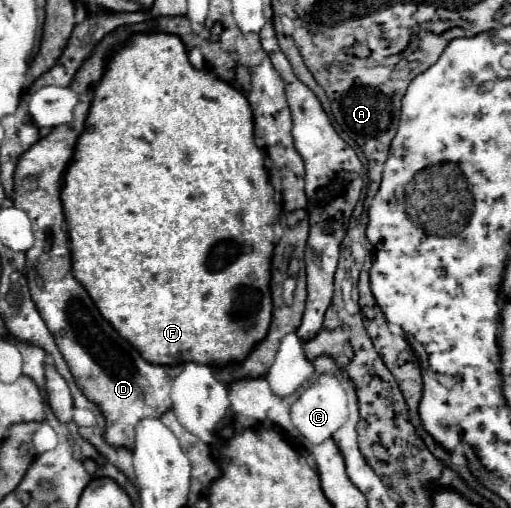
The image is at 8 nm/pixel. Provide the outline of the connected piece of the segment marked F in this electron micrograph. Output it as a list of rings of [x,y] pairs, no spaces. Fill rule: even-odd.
[[[152,32],[132,34],[126,44],[114,52],[108,60],[100,84],[94,88],[92,108],[86,118],[86,130],[80,134],[72,162],[64,174],[62,184],[62,208],[68,222],[68,234],[72,240],[72,272],[76,252],[74,278],[88,290],[96,302],[100,314],[116,328],[116,332],[132,342],[148,362],[176,366],[182,362],[200,362],[208,366],[222,366],[230,360],[244,360],[252,346],[264,340],[270,318],[270,258],[274,250],[272,226],[278,222],[278,206],[274,202],[274,188],[268,180],[264,156],[254,144],[254,120],[252,108],[246,96],[232,84],[220,80],[210,70],[196,70],[188,62],[184,44],[174,34]]]

